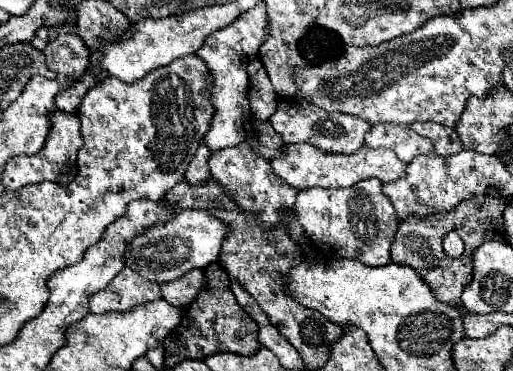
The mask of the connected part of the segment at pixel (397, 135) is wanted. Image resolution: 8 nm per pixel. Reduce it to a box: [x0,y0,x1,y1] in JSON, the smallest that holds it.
[367,124,433,162]

